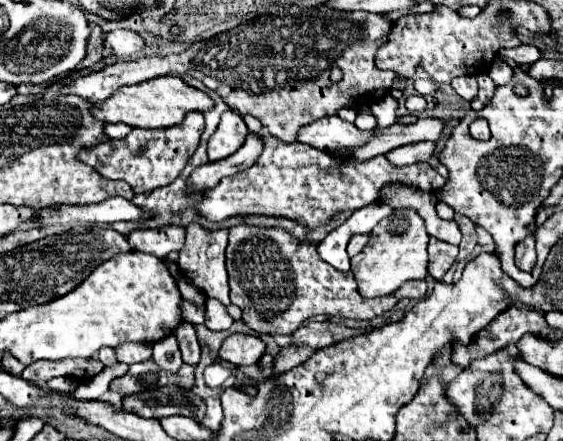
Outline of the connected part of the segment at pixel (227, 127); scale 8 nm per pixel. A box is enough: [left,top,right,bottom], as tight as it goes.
[208,111,248,161]

